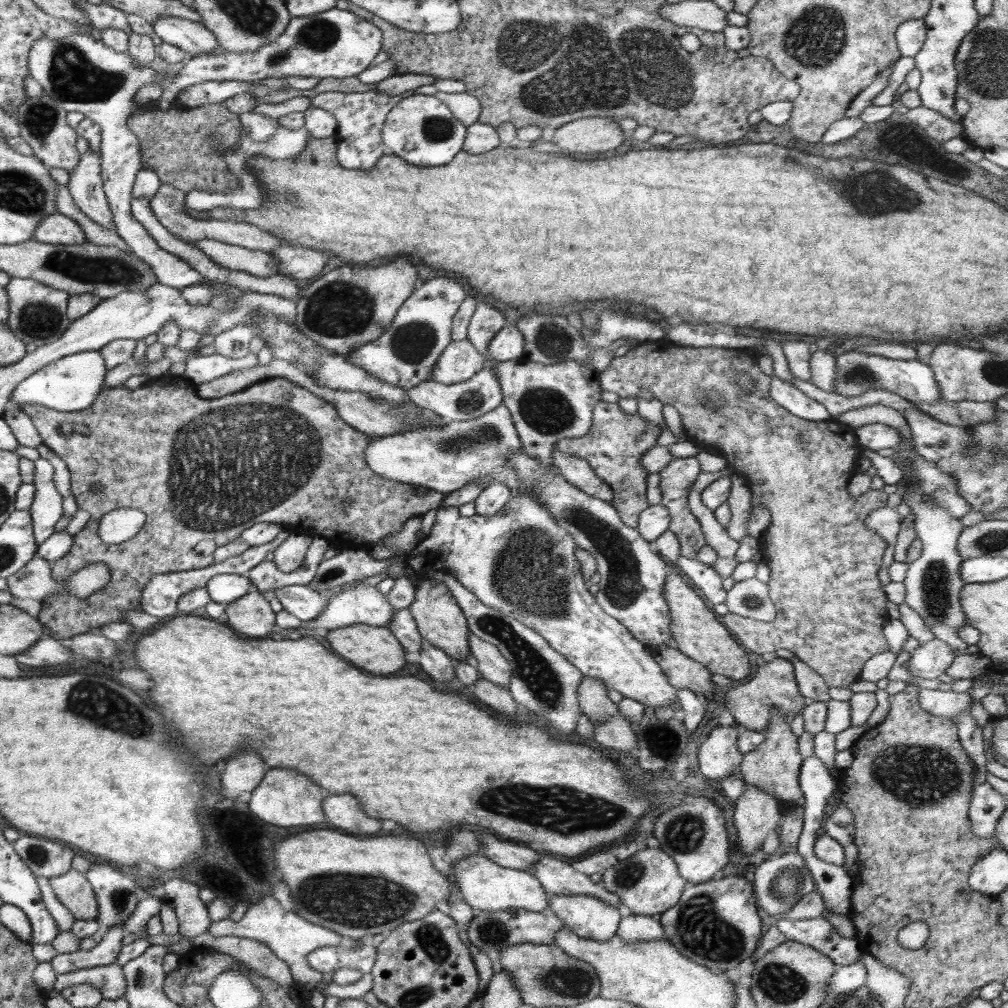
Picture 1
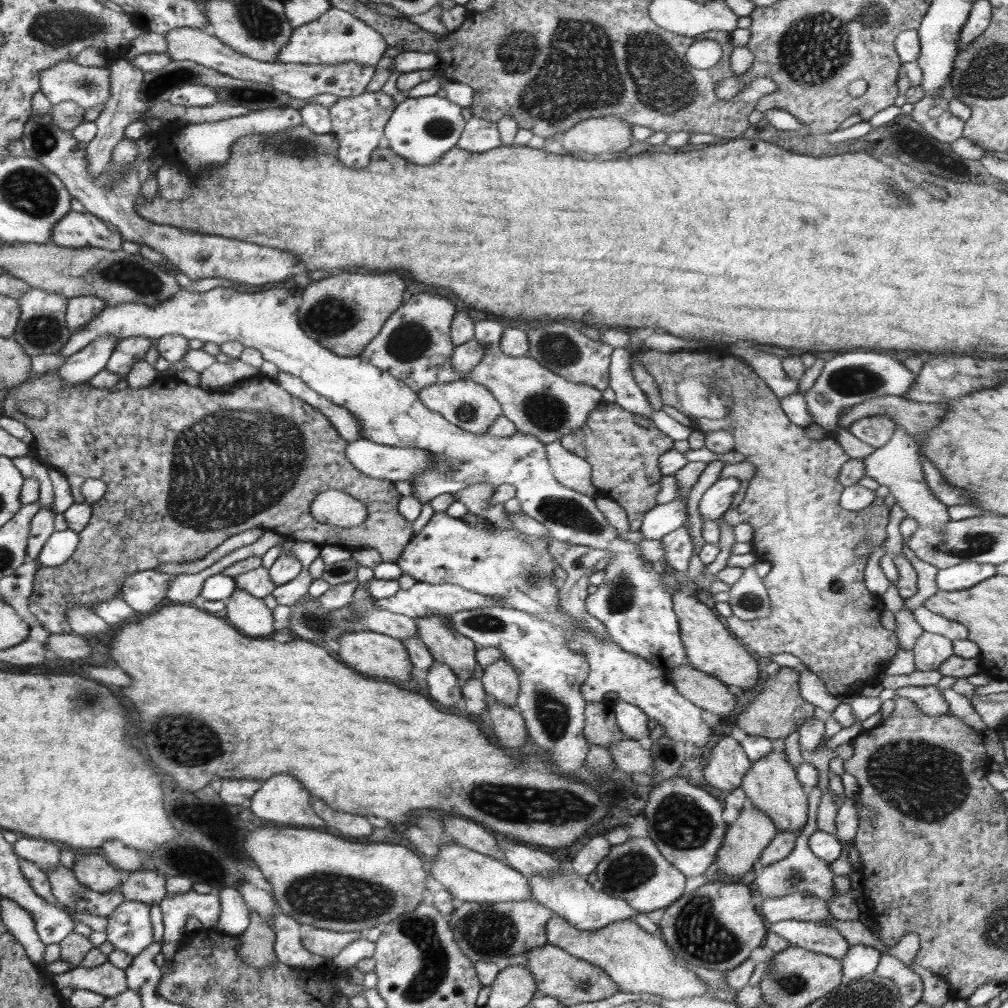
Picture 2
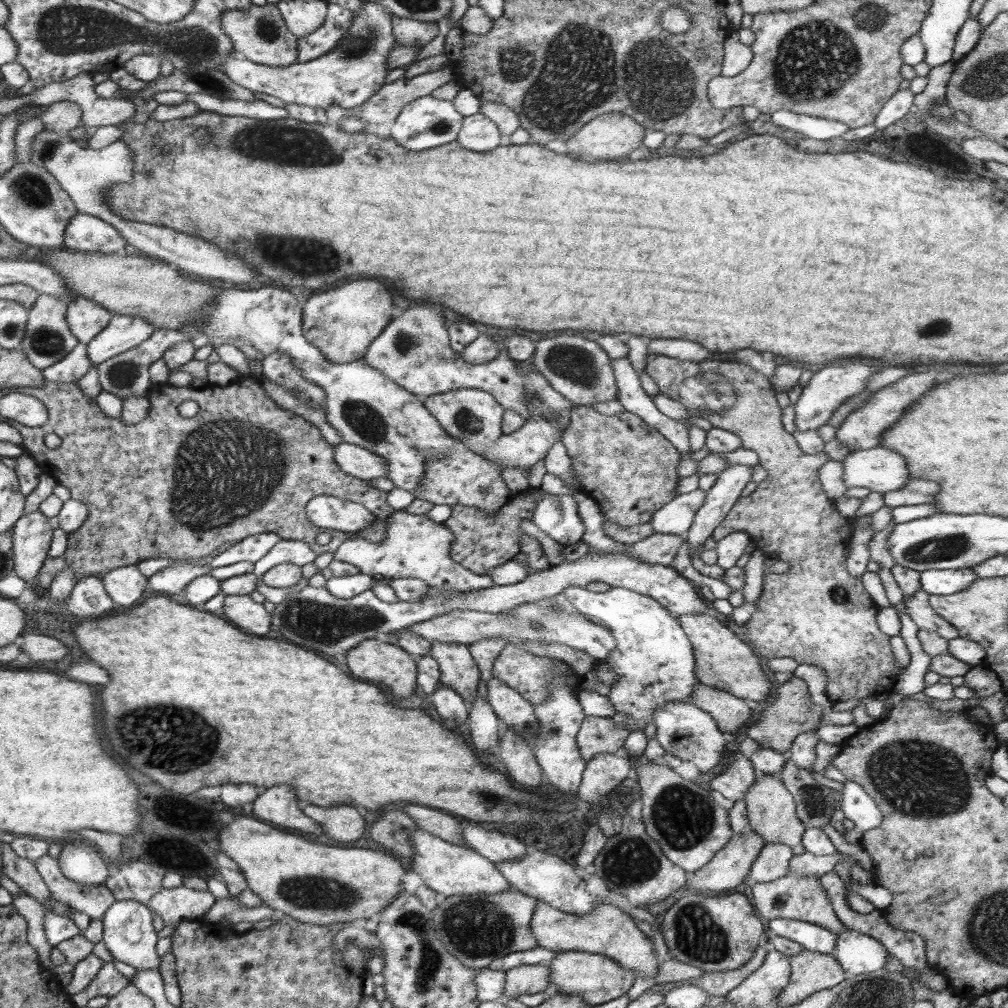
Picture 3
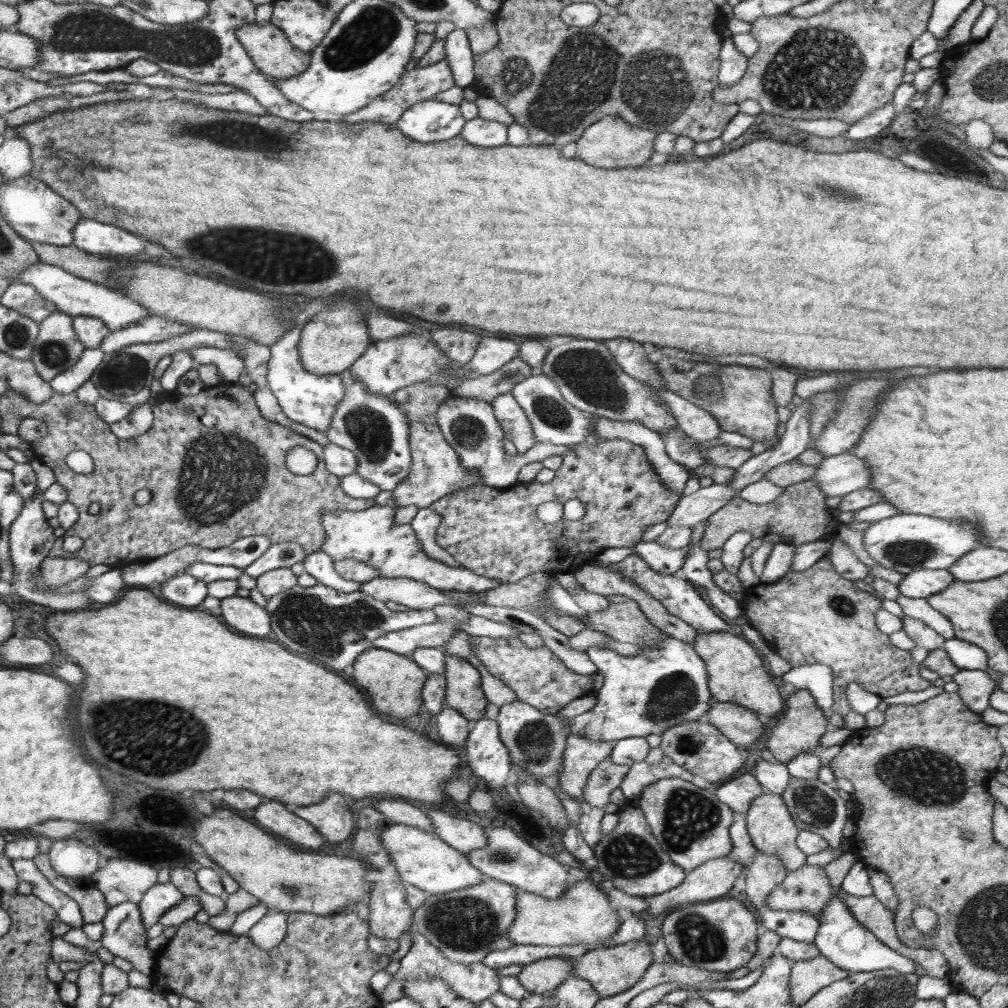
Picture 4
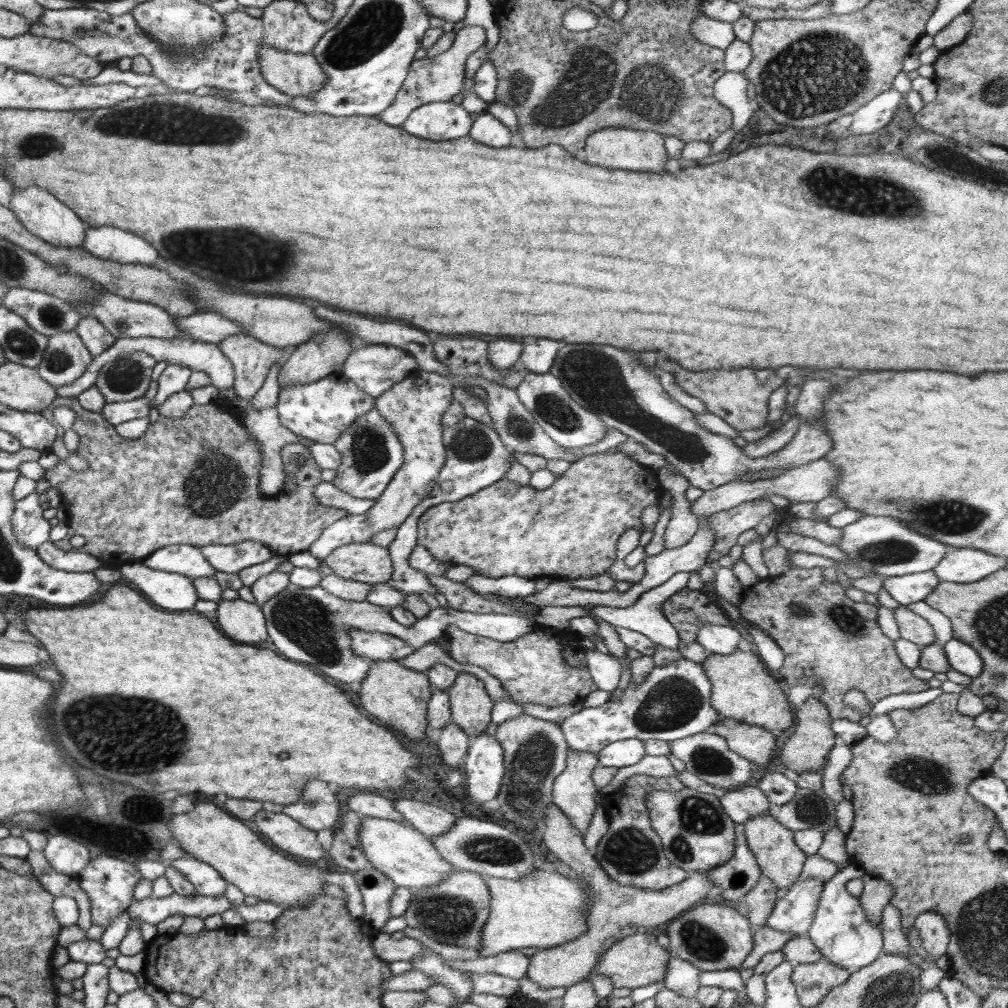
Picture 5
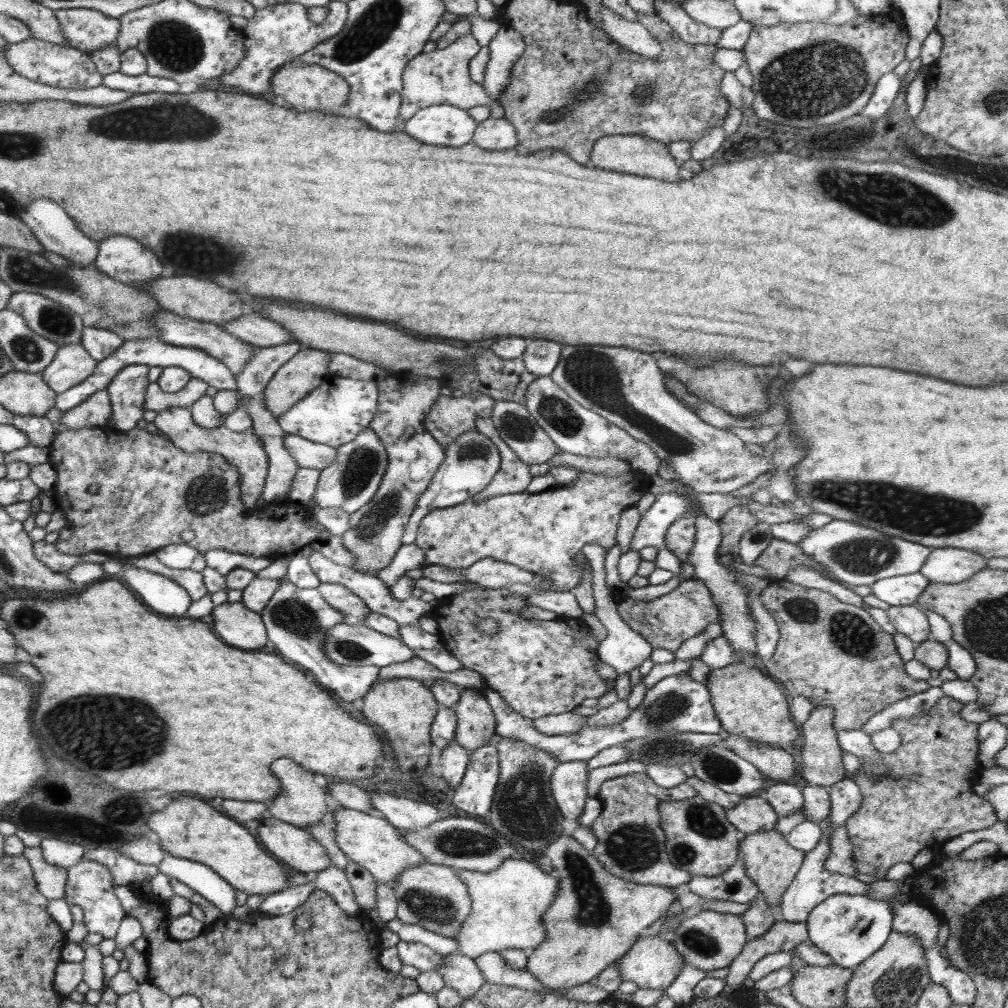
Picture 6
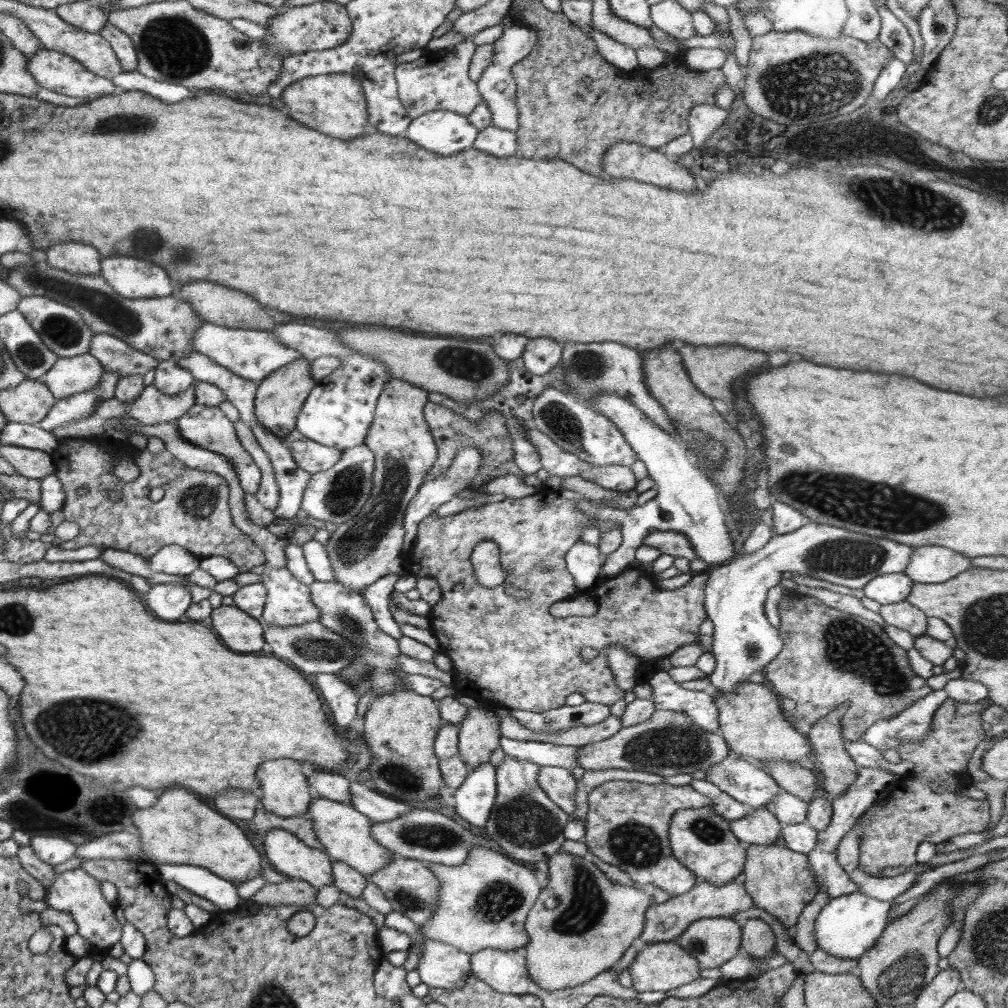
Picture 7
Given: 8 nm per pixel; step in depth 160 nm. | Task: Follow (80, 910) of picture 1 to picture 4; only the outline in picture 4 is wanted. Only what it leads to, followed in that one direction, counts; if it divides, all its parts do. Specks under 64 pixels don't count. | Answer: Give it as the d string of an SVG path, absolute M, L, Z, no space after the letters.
M40 853L33 859L34 865L42 872L42 874L66 896L75 900L80 907L84 922L92 924L101 922L106 916L108 905L104 898L104 893L96 888L91 877L72 878L62 876L62 873L56 872L52 868L47 854Z

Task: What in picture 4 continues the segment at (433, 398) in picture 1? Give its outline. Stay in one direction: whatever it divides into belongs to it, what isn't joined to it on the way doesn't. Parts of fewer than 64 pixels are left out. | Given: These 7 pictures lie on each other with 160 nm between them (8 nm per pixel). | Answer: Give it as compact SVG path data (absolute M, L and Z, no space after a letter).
M467 396L449 397L438 407L437 423L443 437L461 458L464 468L477 472L481 484L497 489L507 489L517 482L517 474L524 464L537 463L549 456L564 456L569 446L550 443L536 443L524 455L508 455L504 451L504 433L498 419L495 417L490 402Z

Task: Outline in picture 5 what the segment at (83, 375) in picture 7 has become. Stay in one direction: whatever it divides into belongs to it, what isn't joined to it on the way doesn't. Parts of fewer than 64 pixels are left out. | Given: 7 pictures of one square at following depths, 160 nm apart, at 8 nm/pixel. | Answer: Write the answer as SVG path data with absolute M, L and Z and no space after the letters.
M75 330L48 336L43 359L37 366L39 376L52 387L64 387L88 369L93 356Z

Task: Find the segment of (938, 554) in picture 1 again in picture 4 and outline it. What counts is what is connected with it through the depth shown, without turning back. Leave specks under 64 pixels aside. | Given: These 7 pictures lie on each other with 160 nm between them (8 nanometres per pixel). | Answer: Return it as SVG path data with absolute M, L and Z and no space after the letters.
M846 452L827 456L817 465L811 479L827 497L843 497L869 485L871 468L859 456Z

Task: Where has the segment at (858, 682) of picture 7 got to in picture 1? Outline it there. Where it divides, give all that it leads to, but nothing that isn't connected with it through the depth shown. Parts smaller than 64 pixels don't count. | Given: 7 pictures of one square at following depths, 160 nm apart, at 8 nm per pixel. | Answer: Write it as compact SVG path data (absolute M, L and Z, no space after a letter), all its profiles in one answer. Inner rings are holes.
M667 339L660 342L646 341L641 342L637 346L632 347L624 356L614 356L610 366L604 373L599 374L599 384L601 390L608 390L608 392L616 392L621 398L637 398L640 389L648 389L663 406L673 406L679 413L682 419L682 424L688 440L693 442L701 449L705 450L708 447L714 447L720 452L720 456L727 460L727 464L732 469L736 470L738 474L747 480L751 492L751 501L753 504L763 504L770 510L770 519L772 524L762 533L759 538L761 544L761 553L763 554L763 562L769 566L771 575L767 582L769 588L769 597L776 607L776 616L772 622L762 622L759 620L749 619L743 616L738 616L732 612L724 615L716 615L716 618L731 632L731 634L739 641L739 644L748 652L756 652L762 655L764 652L774 652L779 648L785 648L793 652L802 662L805 662L816 674L822 676L825 683L830 686L850 686L853 682L860 679L861 670L864 663L872 656L879 657L881 653L889 650L889 644L886 635L883 633L884 623L889 619L886 610L887 596L883 589L884 584L881 584L878 578L878 569L881 567L883 561L883 554L887 547L886 541L876 532L870 530L864 521L866 517L872 513L872 510L882 508L887 504L887 495L883 490L870 489L868 493L862 497L851 497L846 490L849 480L856 474L855 462L862 456L862 445L859 444L855 427L849 424L841 423L838 420L828 419L820 422L812 420L804 420L798 416L794 416L788 412L783 406L780 406L770 396L768 391L771 376L767 376L758 366L756 357L748 357L739 360L735 358L735 350L725 347L706 346L678 346ZM736 373L748 373L748 377L752 377L754 381L754 389L752 393L745 393L736 385L736 380L733 379Z

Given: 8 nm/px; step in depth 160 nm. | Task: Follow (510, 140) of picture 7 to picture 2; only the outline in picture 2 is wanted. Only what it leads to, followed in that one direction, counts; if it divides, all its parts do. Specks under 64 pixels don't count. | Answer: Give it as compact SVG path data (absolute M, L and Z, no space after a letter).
M477 116L465 121L465 127L457 142L457 147L468 152L486 152L502 146L497 123Z

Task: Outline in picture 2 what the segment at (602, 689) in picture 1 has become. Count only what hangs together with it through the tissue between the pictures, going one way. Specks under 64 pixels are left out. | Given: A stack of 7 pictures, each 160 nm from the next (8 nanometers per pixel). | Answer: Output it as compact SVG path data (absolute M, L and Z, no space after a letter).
M606 699L601 702L586 703L583 734L588 743L606 749L610 743L616 743L625 738L624 734L618 729L613 706Z

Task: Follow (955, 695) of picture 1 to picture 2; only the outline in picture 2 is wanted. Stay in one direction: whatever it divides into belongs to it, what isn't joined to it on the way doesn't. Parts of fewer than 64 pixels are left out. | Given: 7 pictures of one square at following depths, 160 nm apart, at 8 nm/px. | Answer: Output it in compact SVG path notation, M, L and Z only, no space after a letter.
M908 685L895 690L897 697L909 698L927 716L950 715L950 709L937 685Z

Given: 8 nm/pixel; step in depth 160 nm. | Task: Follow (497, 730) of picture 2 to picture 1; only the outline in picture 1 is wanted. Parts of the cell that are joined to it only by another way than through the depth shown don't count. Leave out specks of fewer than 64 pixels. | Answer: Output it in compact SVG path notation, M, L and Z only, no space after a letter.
M480 677L473 686L474 696L480 704L490 706L500 716L512 718L516 716L516 704L509 689L502 688L485 678Z

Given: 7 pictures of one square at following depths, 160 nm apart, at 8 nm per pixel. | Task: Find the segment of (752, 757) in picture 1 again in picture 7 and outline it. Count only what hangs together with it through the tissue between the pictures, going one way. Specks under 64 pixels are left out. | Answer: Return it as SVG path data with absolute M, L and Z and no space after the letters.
M750 844L746 851L745 865L741 875L744 888L758 908L775 916L784 926L793 929L802 909L813 899L813 872L808 855L793 852L786 846L776 844Z

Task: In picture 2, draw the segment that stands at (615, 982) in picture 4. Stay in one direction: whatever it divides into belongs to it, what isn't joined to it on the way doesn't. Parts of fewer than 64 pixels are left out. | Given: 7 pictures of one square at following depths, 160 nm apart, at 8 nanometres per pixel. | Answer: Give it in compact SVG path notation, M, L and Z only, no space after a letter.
M552 944L542 947L531 948L526 952L527 960L524 964L535 978L536 996L550 996L556 998L561 1005L572 1006L584 1004L584 1002L595 1002L614 996L619 988L609 978L608 974L585 960L568 954L564 949Z

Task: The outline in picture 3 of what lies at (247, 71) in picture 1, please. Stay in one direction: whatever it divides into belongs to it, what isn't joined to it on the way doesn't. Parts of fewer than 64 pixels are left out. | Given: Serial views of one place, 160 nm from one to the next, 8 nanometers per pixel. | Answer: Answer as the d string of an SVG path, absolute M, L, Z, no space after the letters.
M329 3L327 15L321 27L309 36L297 39L298 58L301 63L317 59L335 47L348 34L353 13L340 5Z

